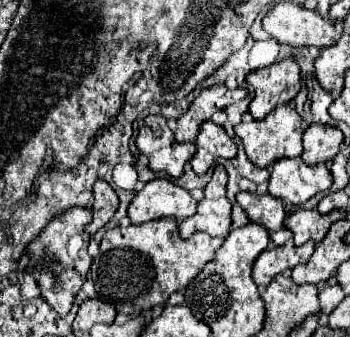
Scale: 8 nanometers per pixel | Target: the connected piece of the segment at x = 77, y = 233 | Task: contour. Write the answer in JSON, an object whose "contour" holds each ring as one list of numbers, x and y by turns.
{"contour":[[74,207,66,213,62,213,62,217,52,219,46,225,46,229,40,233,40,237,34,239,30,243,30,247,26,249,30,263,26,265,24,271,30,273,38,281,42,299,62,317,70,311,72,301,74,301,76,293,80,291,82,283,86,281,86,273,90,269,90,255,88,255,90,237,84,231,84,227,90,223,90,219,92,219,90,209]]}

